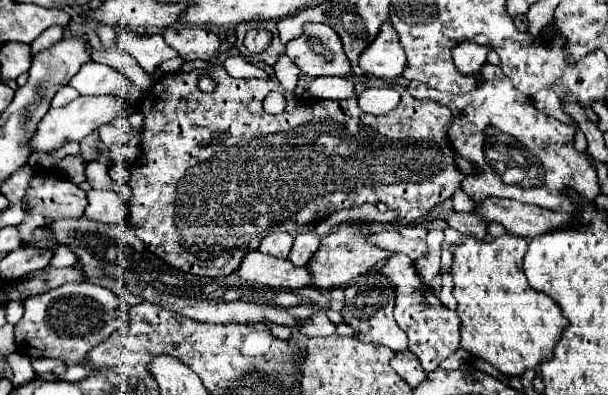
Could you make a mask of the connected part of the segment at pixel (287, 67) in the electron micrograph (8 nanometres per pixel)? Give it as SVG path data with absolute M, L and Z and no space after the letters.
M279 56L279 60L275 62L273 68L275 68L275 76L277 76L277 80L281 82L281 86L283 86L285 90L293 90L293 88L297 86L301 70L291 62L291 58L287 58L287 56Z

